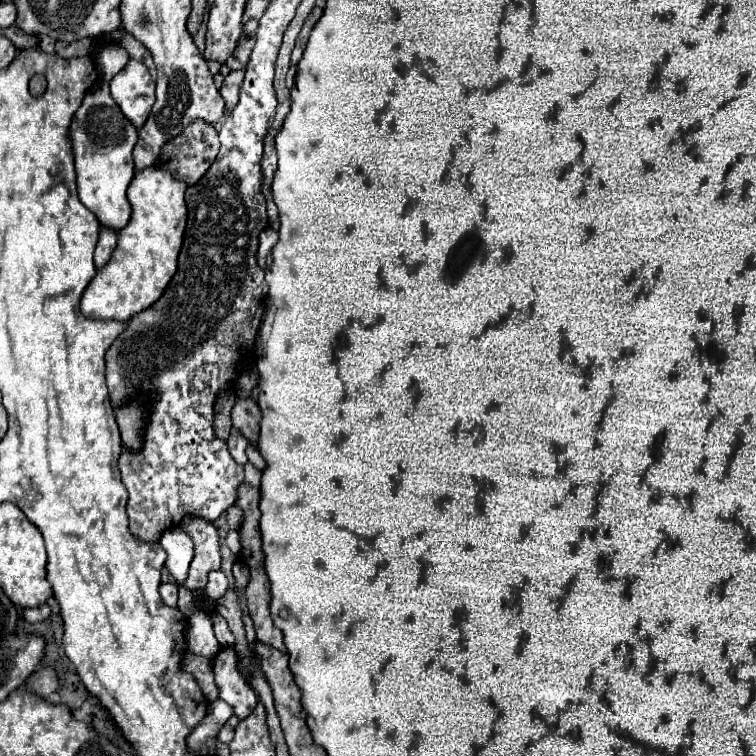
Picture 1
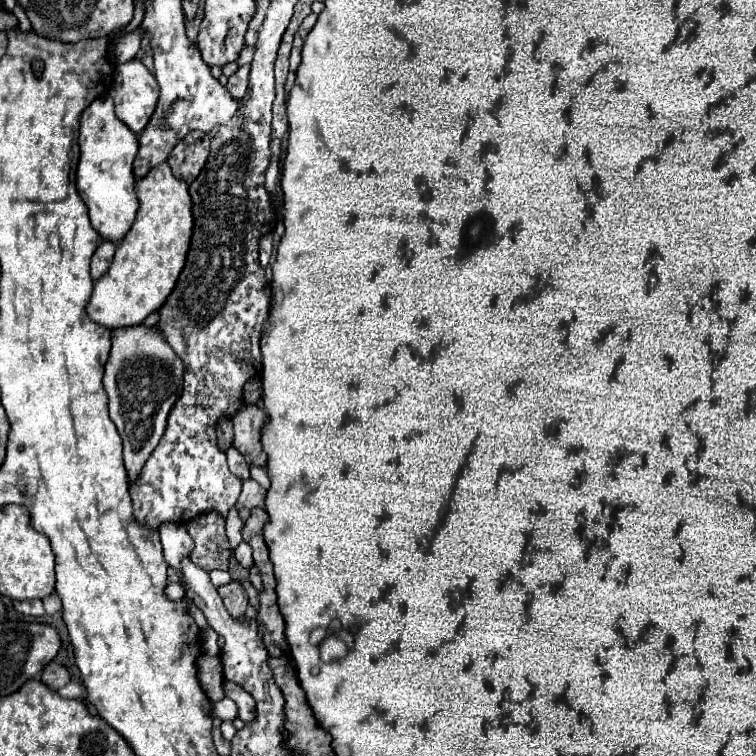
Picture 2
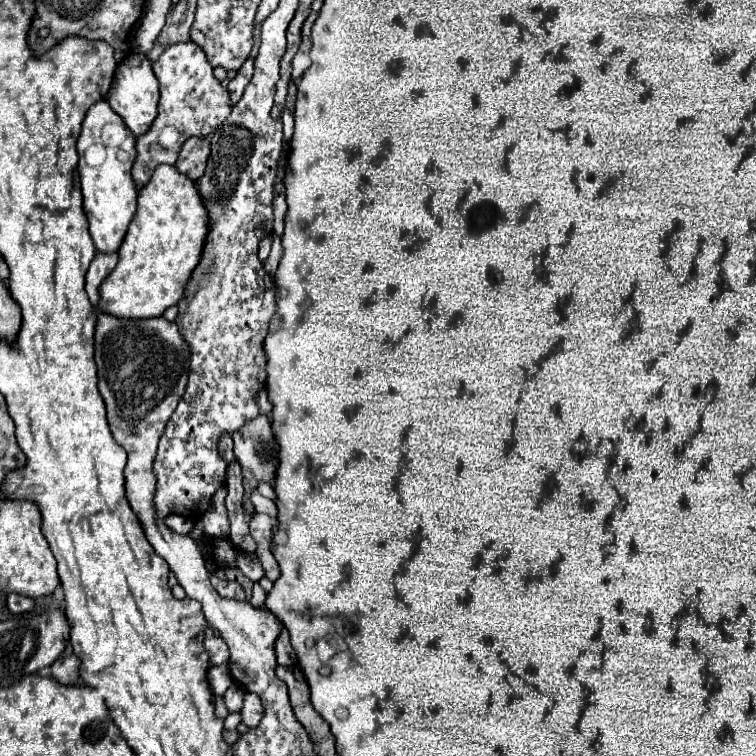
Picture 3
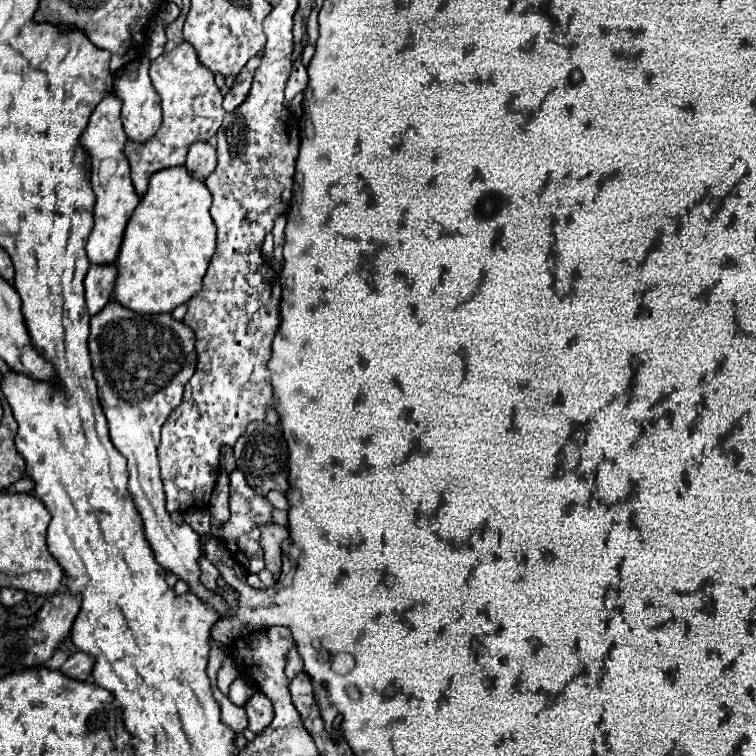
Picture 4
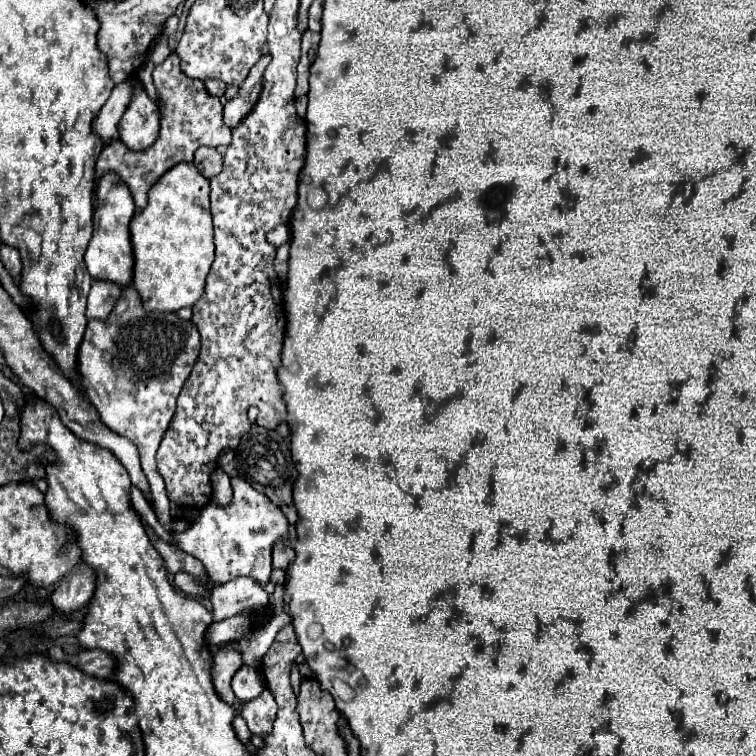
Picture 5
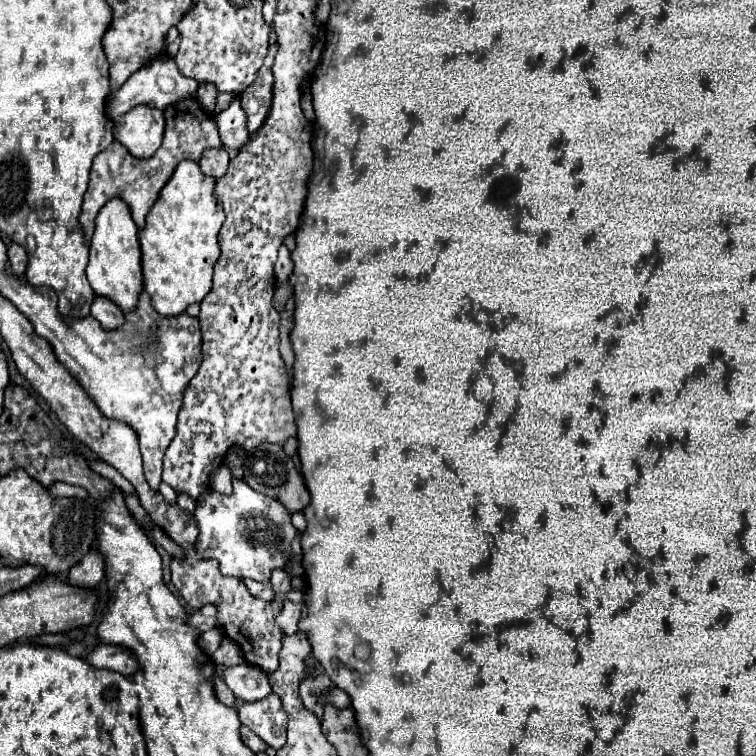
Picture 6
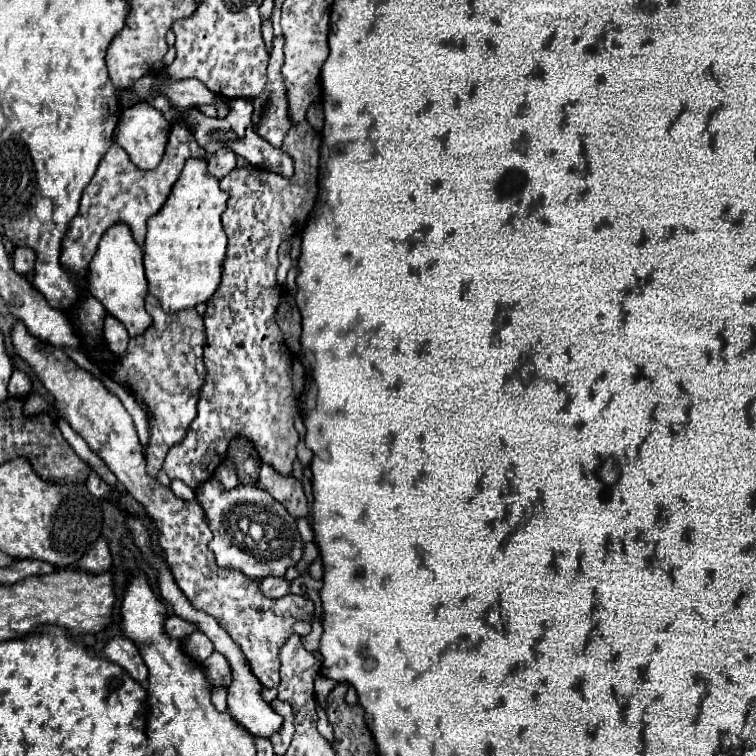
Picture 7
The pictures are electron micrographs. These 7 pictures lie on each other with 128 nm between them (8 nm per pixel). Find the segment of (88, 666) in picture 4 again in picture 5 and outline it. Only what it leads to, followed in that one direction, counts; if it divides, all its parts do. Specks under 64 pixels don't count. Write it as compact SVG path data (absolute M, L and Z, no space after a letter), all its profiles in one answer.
M82 650L78 654L76 668L80 668L88 676L110 680L112 674L114 674L116 662L114 662L114 658L110 654L102 652L102 650Z

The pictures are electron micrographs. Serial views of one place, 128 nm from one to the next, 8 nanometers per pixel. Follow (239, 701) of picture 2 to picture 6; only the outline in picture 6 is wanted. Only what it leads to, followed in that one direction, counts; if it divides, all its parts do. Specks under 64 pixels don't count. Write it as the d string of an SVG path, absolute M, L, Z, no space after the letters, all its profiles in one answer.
M274 692L262 700L244 702L238 708L238 716L244 726L256 732L274 750L284 746L288 716L284 716L280 698Z

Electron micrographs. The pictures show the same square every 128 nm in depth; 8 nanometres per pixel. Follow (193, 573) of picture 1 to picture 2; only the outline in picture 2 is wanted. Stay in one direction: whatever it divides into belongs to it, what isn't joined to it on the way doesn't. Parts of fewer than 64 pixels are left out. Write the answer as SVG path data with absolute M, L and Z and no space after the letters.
M200 514L194 520L186 524L188 534L194 540L194 550L190 560L206 570L228 570L228 558L230 558L230 544L224 530L224 518L210 514Z

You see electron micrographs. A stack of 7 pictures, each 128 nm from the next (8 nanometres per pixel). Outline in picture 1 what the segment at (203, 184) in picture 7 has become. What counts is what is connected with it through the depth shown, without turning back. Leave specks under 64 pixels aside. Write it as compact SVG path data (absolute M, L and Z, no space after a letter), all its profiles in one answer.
M144 168L136 172L128 186L128 200L132 216L118 234L118 246L112 258L92 278L82 294L80 310L86 318L120 320L128 322L134 314L152 306L172 280L176 272L176 260L182 246L186 228L186 184L172 180L160 168Z

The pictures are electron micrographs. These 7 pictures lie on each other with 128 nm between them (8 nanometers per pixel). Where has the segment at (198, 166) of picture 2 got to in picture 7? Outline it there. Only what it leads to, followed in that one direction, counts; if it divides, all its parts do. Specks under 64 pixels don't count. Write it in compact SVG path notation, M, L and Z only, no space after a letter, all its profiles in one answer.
M228 148L216 150L208 156L208 172L216 178L224 178L236 166L236 154Z

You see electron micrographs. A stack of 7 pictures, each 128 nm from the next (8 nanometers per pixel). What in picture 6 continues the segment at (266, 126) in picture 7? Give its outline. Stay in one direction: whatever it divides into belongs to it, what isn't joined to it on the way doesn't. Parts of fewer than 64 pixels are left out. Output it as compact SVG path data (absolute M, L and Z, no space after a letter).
M276 42L270 44L268 56L264 60L264 66L258 70L256 80L252 86L248 86L238 98L242 104L242 110L246 112L248 118L248 132L256 132L260 124L264 122L264 116L268 114L268 104L272 100L272 60L276 54Z

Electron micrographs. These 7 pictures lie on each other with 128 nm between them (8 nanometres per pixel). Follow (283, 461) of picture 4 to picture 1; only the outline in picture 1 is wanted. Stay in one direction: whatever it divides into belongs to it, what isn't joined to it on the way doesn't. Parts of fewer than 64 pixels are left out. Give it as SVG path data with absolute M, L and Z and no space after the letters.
M238 398L232 408L232 422L252 444L258 440L258 424L260 424L260 408L254 398Z

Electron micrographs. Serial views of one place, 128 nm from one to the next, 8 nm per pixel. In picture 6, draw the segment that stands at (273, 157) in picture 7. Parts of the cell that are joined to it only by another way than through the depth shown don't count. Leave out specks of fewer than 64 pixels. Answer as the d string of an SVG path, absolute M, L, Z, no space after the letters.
M234 98L228 110L218 112L216 120L220 124L220 134L224 136L224 148L240 148L240 144L248 142L248 130L246 130L246 116L240 108L240 100Z

